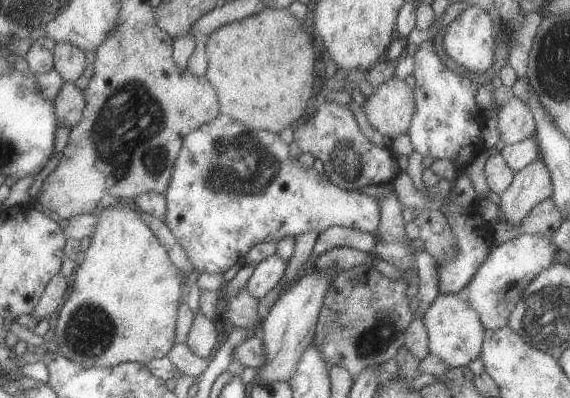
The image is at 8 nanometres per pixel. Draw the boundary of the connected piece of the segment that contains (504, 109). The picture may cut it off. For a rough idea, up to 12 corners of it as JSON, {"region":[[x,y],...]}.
{"region":[[513,96],[498,107],[499,140],[533,138],[532,112]]}

